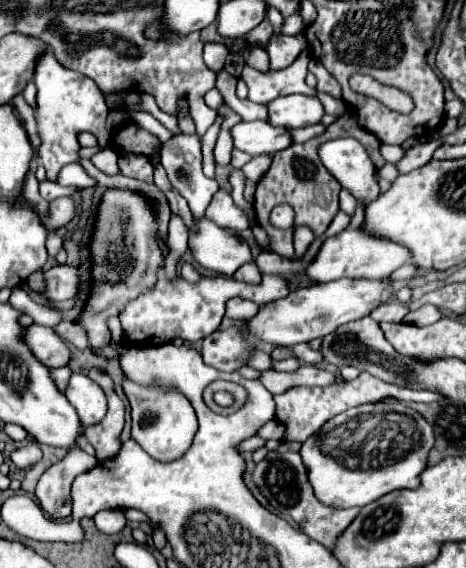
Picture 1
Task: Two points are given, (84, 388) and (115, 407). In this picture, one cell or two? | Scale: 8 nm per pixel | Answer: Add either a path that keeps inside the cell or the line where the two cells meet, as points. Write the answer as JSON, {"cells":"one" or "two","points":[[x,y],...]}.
{"cells":"two","points":[[83,429],[99,424],[107,414],[106,395],[98,384],[88,378],[87,374]]}

